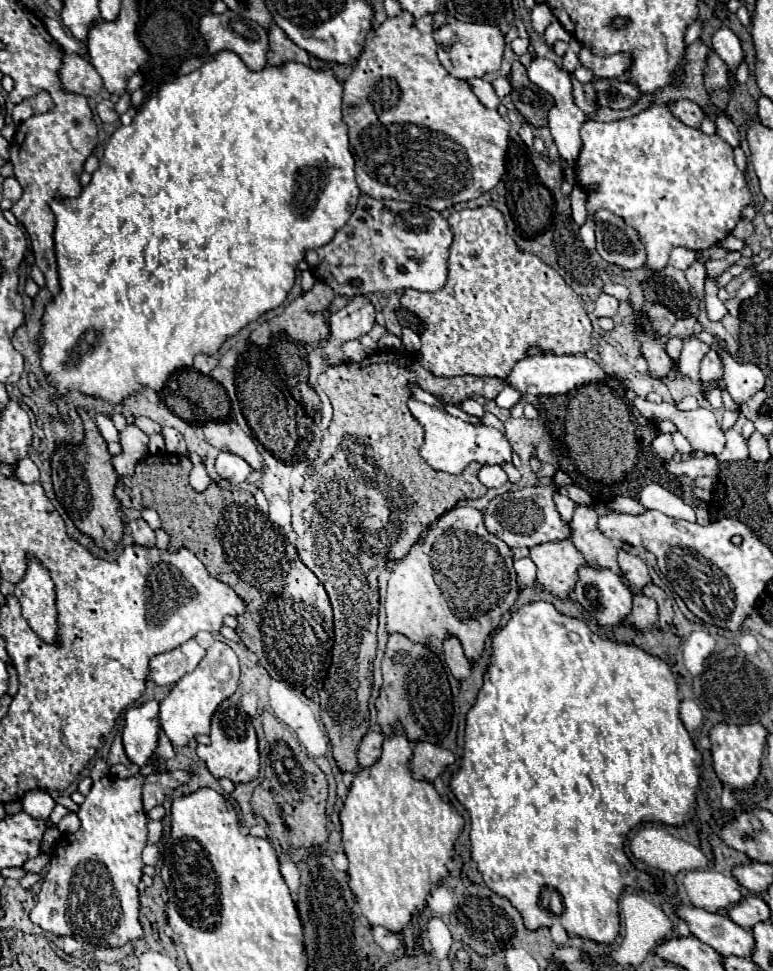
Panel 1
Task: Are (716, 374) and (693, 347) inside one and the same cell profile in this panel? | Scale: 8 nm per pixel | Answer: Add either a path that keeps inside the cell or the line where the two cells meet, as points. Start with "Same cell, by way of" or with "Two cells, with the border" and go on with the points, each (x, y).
Two cells, with the border (699, 381), (699, 369), (701, 366), (701, 361), (704, 359), (704, 356), (711, 349)

